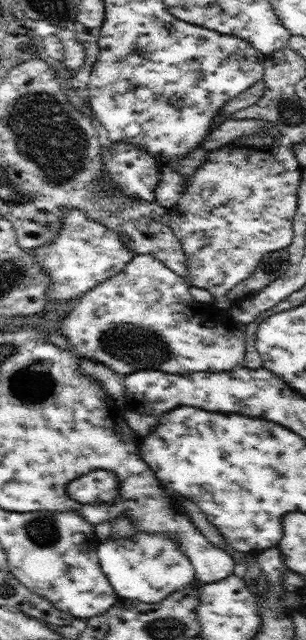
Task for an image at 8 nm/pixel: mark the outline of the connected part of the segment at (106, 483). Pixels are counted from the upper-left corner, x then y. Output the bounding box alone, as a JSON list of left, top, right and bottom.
[68,468,120,504]

